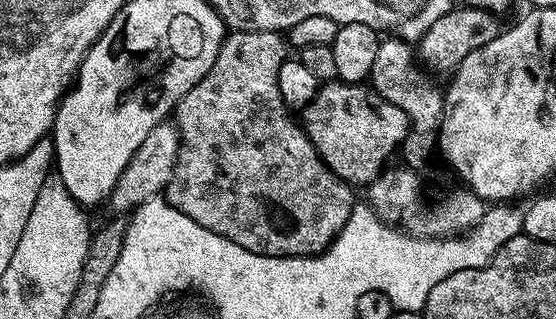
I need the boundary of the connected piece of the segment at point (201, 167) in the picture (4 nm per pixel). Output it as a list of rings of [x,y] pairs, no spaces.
[[[246,30],[243,32],[232,32],[225,37],[224,42],[220,45],[220,54],[214,60],[210,72],[176,106],[174,111],[174,125],[176,133],[180,140],[180,147],[174,164],[174,172],[170,176],[168,185],[164,187],[162,194],[168,203],[178,212],[190,216],[202,228],[210,228],[218,236],[226,236],[226,240],[234,240],[242,248],[246,248],[255,254],[265,254],[271,258],[307,258],[323,254],[328,245],[333,242],[336,235],[339,234],[343,226],[348,225],[348,217],[354,209],[352,202],[353,187],[340,178],[335,172],[320,159],[320,153],[314,148],[314,144],[308,139],[308,133],[299,121],[294,119],[293,111],[282,100],[282,92],[278,92],[278,68],[286,61],[285,43],[281,35],[274,30]]]

